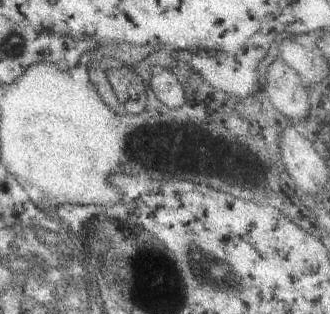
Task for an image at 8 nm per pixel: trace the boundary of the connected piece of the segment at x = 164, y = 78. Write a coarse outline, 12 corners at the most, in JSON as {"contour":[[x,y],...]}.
{"contour":[[165,68],[150,70],[149,90],[169,108],[185,104],[179,80]]}

